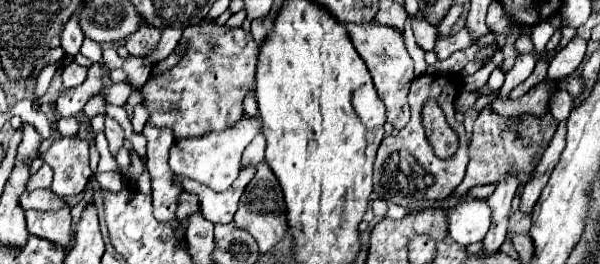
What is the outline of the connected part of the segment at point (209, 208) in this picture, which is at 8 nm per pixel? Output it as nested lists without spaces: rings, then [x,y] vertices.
[[[247,167],[247,169],[241,169],[237,181],[223,193],[217,193],[213,189],[209,189],[207,185],[201,185],[193,179],[187,179],[187,177],[181,177],[181,175],[175,175],[173,179],[185,189],[185,191],[191,191],[191,193],[197,193],[201,197],[201,213],[207,221],[211,221],[213,225],[217,223],[231,223],[233,221],[233,215],[237,211],[237,203],[239,203],[239,197],[241,193],[245,191],[247,183],[251,181],[253,177],[253,171],[255,167]]]

